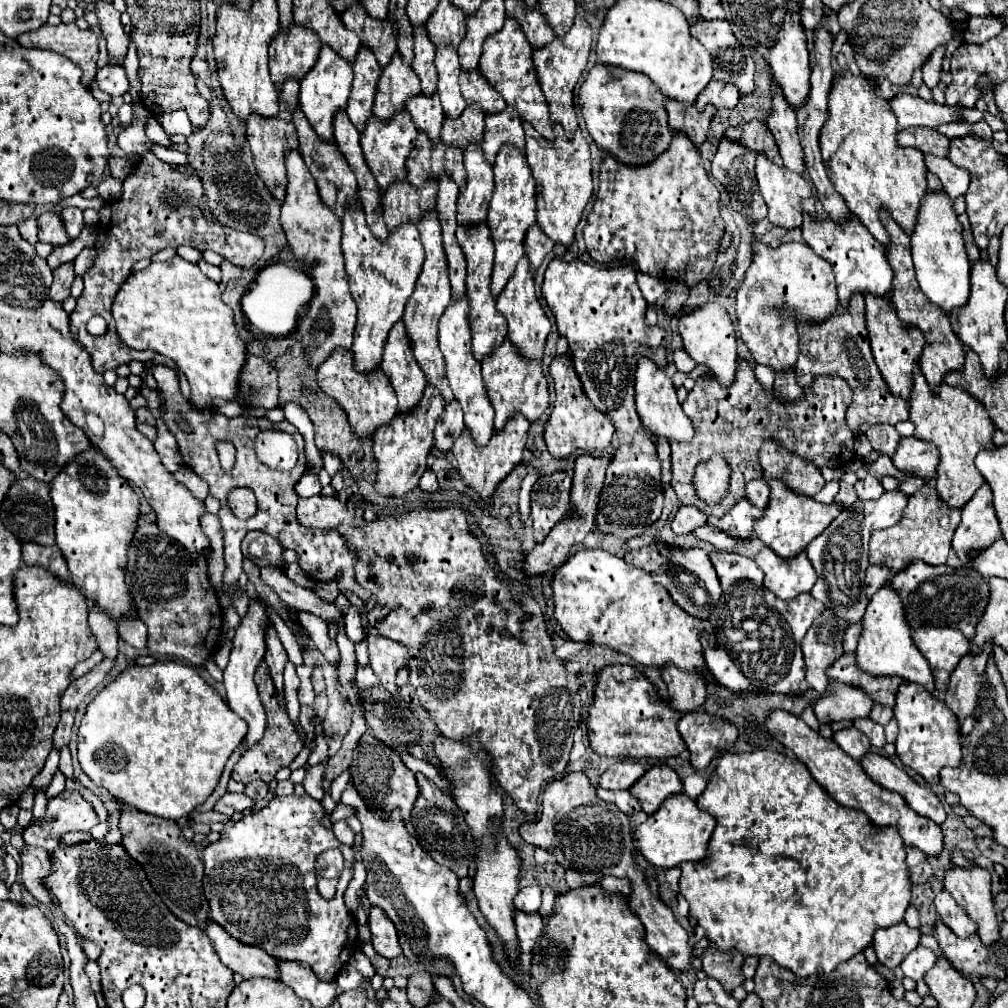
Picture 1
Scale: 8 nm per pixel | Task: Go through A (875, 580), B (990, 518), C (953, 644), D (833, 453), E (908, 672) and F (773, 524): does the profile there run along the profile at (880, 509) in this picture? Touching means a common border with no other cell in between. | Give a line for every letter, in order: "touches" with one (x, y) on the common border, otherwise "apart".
A: touches (864, 582)
B: apart
C: apart
D: apart
E: touches (866, 608)
F: touches (825, 529)

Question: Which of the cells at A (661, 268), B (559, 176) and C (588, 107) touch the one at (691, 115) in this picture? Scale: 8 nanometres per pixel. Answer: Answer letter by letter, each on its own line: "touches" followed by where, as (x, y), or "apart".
A: touches (687, 136)
B: apart
C: touches (667, 115)

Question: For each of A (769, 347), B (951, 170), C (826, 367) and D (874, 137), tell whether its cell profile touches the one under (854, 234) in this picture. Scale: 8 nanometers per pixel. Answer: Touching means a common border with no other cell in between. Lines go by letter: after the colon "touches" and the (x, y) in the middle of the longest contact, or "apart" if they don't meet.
A: touches (829, 264)
B: apart
C: touches (849, 299)
D: touches (868, 230)

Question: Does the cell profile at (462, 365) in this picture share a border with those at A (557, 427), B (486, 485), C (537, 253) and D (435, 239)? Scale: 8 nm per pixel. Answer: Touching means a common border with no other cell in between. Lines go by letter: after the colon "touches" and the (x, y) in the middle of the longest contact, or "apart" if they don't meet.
A: apart
B: touches (475, 441)
C: apart
D: touches (441, 351)

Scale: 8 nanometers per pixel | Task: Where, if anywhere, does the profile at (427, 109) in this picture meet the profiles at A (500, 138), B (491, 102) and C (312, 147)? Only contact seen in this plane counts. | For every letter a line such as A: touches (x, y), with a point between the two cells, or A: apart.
A: apart
B: apart
C: apart

